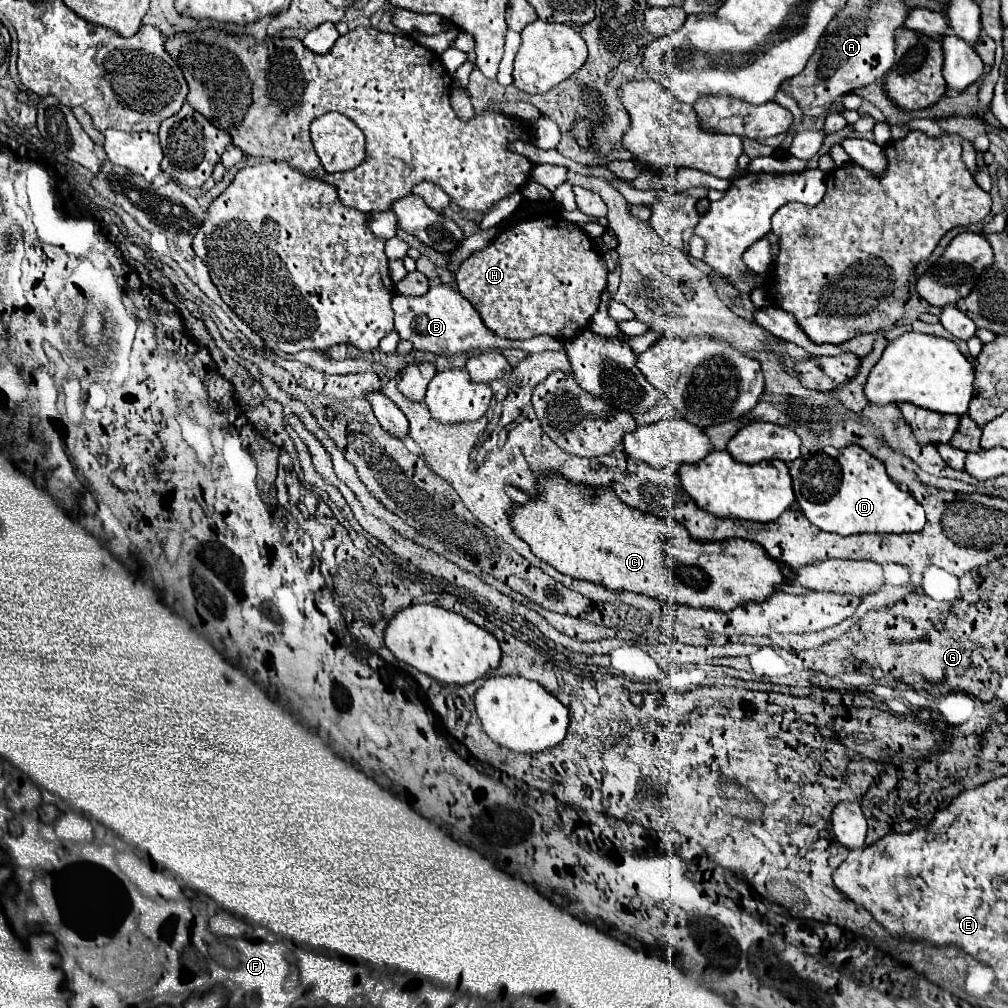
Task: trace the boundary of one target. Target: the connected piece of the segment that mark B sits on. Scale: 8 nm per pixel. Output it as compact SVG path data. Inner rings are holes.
M438 285L438 287L430 287L426 295L422 297L406 297L406 295L394 295L392 297L392 311L396 317L396 331L400 333L402 339L410 339L414 343L416 349L420 351L430 351L430 353L442 353L442 355L456 355L456 353L464 353L464 351L472 351L472 349L524 349L528 353L540 353L546 349L562 349L564 343L554 339L554 337L546 337L546 335L538 335L530 341L506 341L494 333L490 333L484 325L482 319L478 317L476 309L452 287L448 285Z

